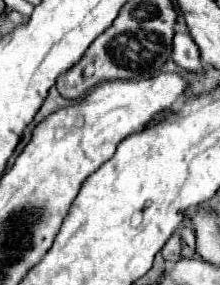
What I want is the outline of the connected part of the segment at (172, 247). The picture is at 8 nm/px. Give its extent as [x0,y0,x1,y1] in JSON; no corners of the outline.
[161,235,181,261]

